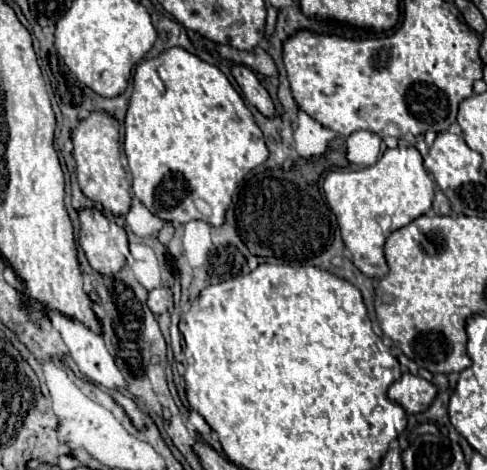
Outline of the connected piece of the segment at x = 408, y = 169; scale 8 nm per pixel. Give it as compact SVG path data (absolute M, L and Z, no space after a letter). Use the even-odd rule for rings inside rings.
M396 147L396 149L386 149L381 152L378 163L368 167L352 165L348 161L348 167L342 168L342 171L330 171L324 177L324 195L326 201L332 209L332 213L338 219L340 233L344 239L344 245L352 253L352 263L368 277L382 279L388 273L388 263L384 259L384 243L388 239L388 233L406 227L412 223L416 217L430 213L432 211L432 199L434 199L434 181L428 175L428 171L422 165L422 155L418 153L416 147Z

